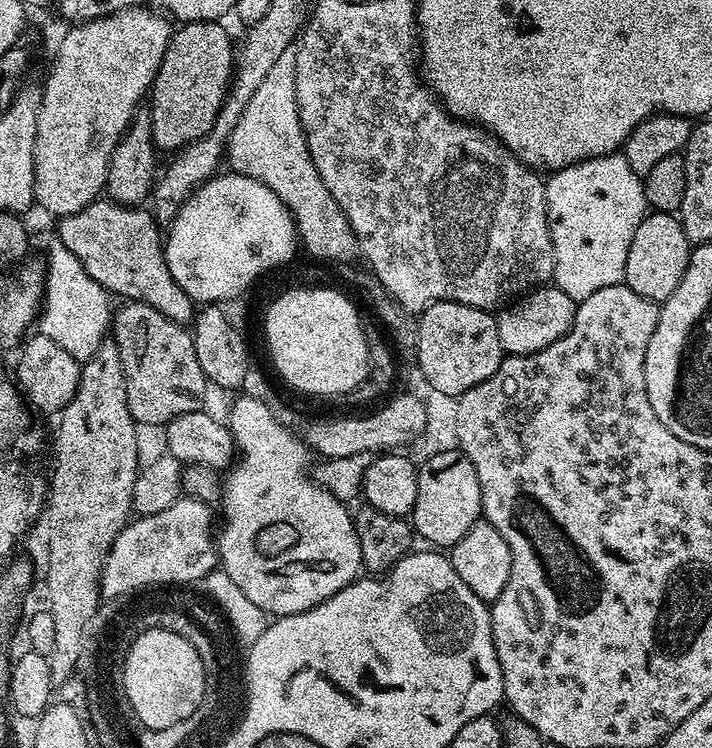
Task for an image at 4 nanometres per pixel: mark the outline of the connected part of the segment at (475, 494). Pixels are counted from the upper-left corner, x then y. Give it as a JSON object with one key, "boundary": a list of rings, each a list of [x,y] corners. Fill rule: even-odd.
{"boundary":[[[455,447],[448,448],[445,452],[436,452],[423,465],[418,468],[418,498],[414,502],[410,513],[410,523],[415,535],[425,540],[425,545],[435,546],[440,550],[450,550],[474,526],[474,522],[481,519],[480,487],[478,486],[478,474],[474,474],[474,466],[466,454]]]}

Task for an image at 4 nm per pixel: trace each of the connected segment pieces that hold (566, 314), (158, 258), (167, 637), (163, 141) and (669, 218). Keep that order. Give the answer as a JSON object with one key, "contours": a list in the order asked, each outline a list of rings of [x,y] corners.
{"contours":[[[[540,286],[495,313],[500,345],[509,356],[534,354],[565,336],[576,320],[577,301],[555,286]]],[[[97,198],[81,212],[59,217],[59,243],[64,244],[66,250],[70,250],[70,254],[74,254],[74,258],[82,262],[82,266],[94,278],[94,282],[101,284],[113,297],[124,296],[120,298],[127,298],[129,301],[141,300],[144,304],[154,306],[174,323],[187,325],[194,316],[194,301],[186,295],[182,286],[178,286],[178,282],[174,282],[170,274],[170,266],[166,266],[161,225],[155,215],[149,209],[147,212],[146,209],[147,207],[144,206],[117,204],[115,200]]],[[[144,628],[140,633],[135,633],[124,656],[123,672],[126,698],[134,708],[134,714],[146,727],[162,729],[171,726],[174,722],[190,718],[205,703],[209,683],[204,675],[203,662],[198,650],[186,638],[165,628]]],[[[207,20],[193,24],[180,24],[173,31],[170,42],[166,46],[166,54],[158,66],[156,80],[150,89],[150,115],[152,117],[152,141],[157,149],[175,153],[195,140],[201,140],[214,126],[217,114],[224,104],[225,97],[230,89],[230,81],[234,76],[234,48],[232,40],[224,29],[223,23]]],[[[653,211],[645,215],[644,221],[634,230],[634,242],[630,242],[630,254],[626,254],[626,270],[624,271],[624,283],[634,294],[642,294],[642,298],[663,302],[674,294],[678,282],[682,282],[682,274],[688,265],[690,242],[684,233],[684,226],[675,215],[667,212]]]]}

